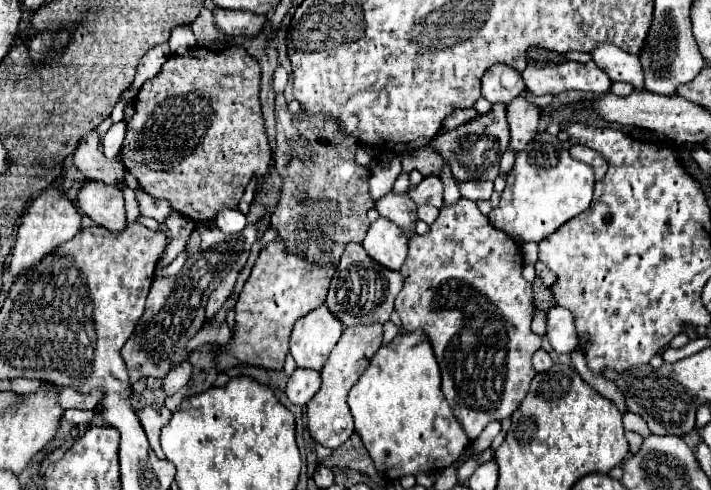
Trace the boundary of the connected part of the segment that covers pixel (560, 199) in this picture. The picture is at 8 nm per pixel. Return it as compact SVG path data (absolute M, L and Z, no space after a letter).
M548 132L536 134L526 150L516 156L514 170L506 178L500 206L492 210L488 218L492 226L504 230L512 238L520 236L524 242L540 242L590 206L594 182L592 168L576 162L556 136L550 136Z

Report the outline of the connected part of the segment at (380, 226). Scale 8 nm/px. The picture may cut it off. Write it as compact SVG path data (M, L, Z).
M378 218L370 224L362 246L378 264L388 270L400 270L408 254L408 236L390 220Z

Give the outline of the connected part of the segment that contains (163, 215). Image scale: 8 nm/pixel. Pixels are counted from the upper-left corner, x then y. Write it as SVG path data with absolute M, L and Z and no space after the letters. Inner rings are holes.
M138 190L138 192L136 192L136 198L138 198L138 202L140 202L142 216L150 216L150 218L158 220L158 224L164 224L166 218L174 212L168 200L164 200L164 198L152 198L152 196L146 194L144 190Z

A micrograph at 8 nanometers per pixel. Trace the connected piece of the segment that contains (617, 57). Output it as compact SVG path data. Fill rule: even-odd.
M600 44L590 52L592 60L600 70L604 70L612 80L628 82L636 90L642 90L642 66L634 54L620 50L614 44Z

